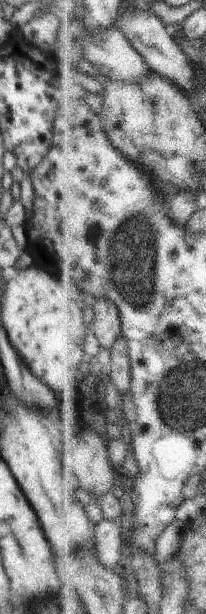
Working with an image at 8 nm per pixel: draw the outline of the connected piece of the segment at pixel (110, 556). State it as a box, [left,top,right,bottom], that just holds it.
[97,518,124,570]

